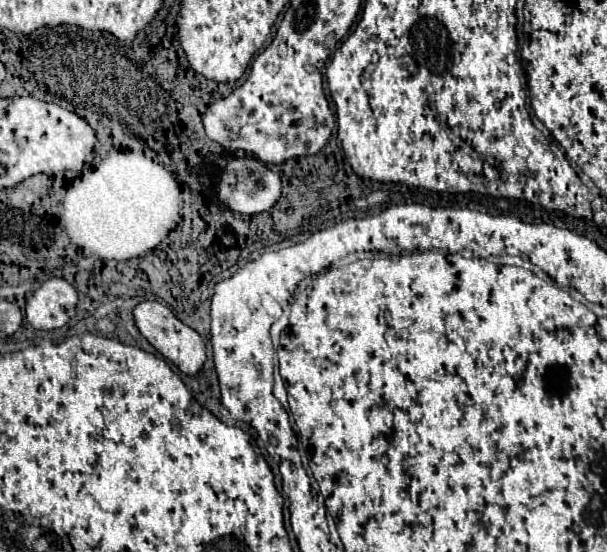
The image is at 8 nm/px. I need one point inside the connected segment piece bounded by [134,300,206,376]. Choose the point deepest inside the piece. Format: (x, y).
(177, 342)

